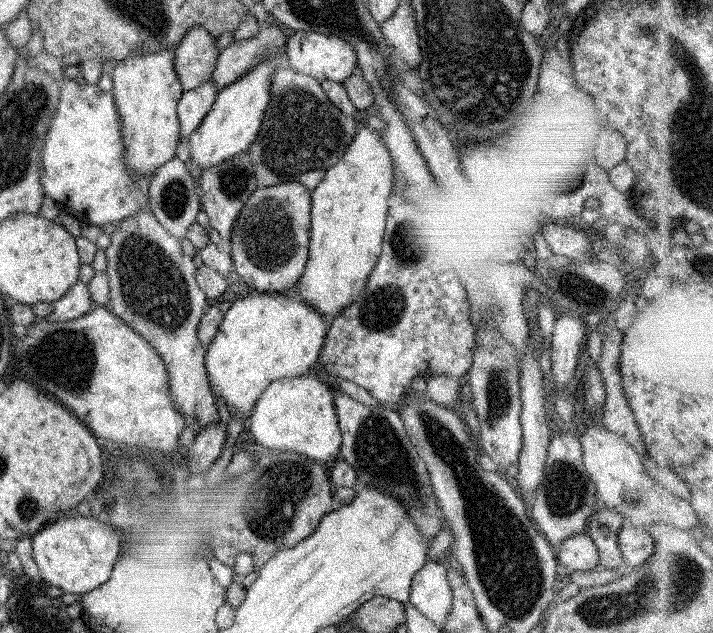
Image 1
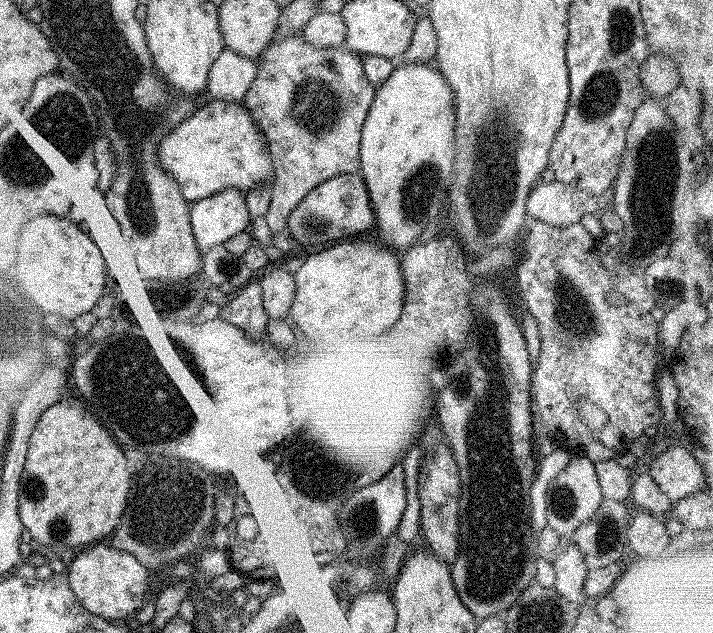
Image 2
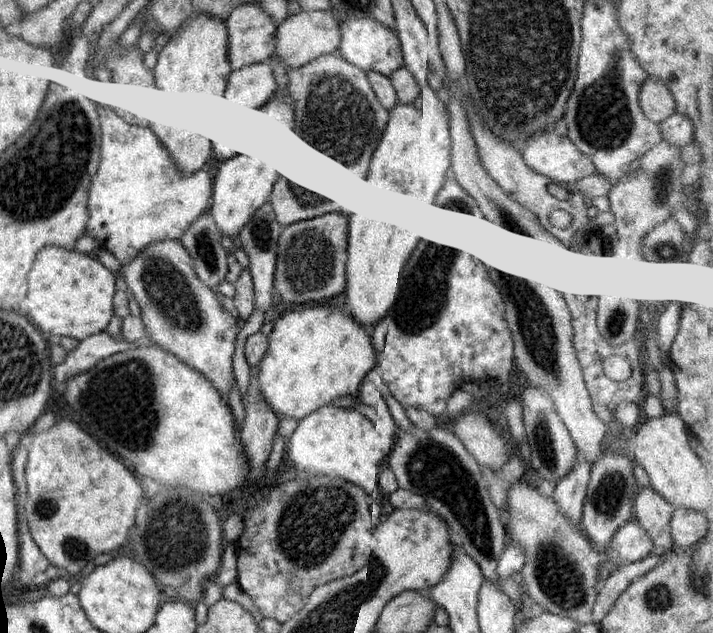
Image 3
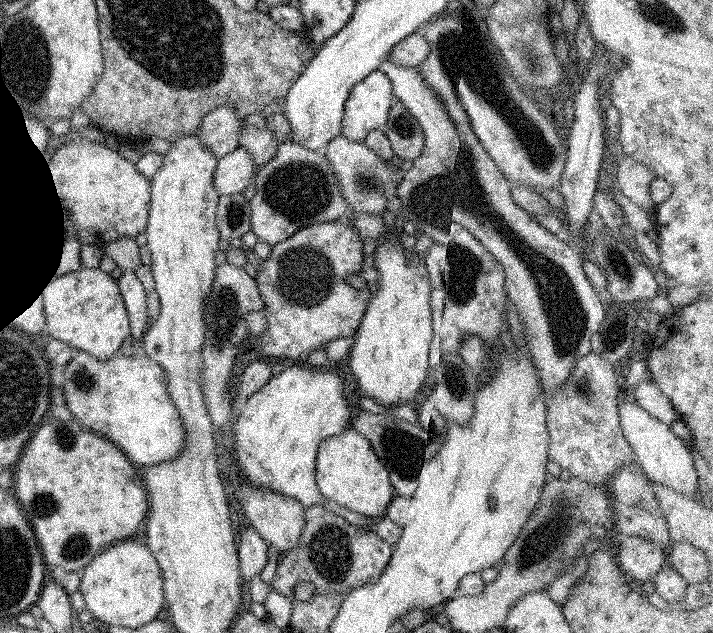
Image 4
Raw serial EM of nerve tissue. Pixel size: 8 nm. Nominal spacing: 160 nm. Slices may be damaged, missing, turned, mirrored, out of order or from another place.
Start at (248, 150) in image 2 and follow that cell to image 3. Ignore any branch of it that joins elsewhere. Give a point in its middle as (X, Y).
(138, 197)

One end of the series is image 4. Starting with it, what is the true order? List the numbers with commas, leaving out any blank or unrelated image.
4, 1, 3, 2

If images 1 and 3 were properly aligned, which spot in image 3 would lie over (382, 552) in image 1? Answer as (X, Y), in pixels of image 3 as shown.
(434, 549)

